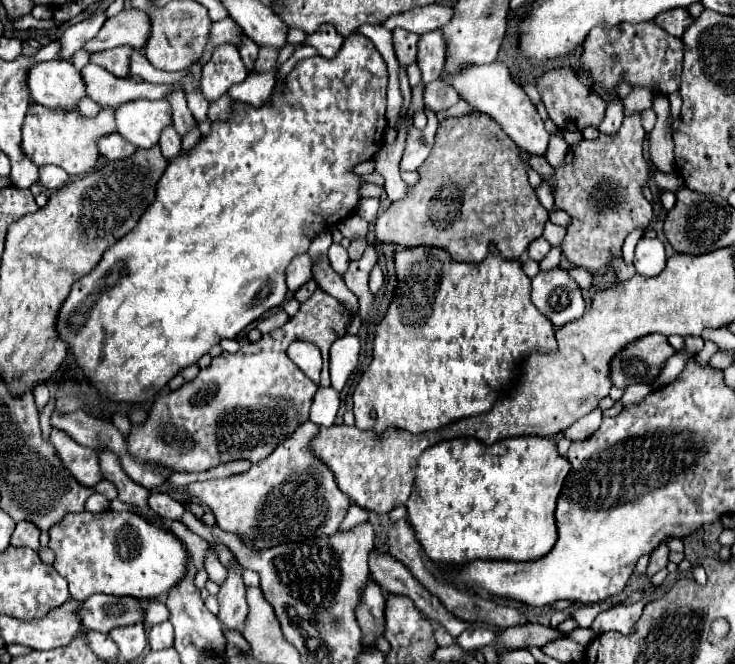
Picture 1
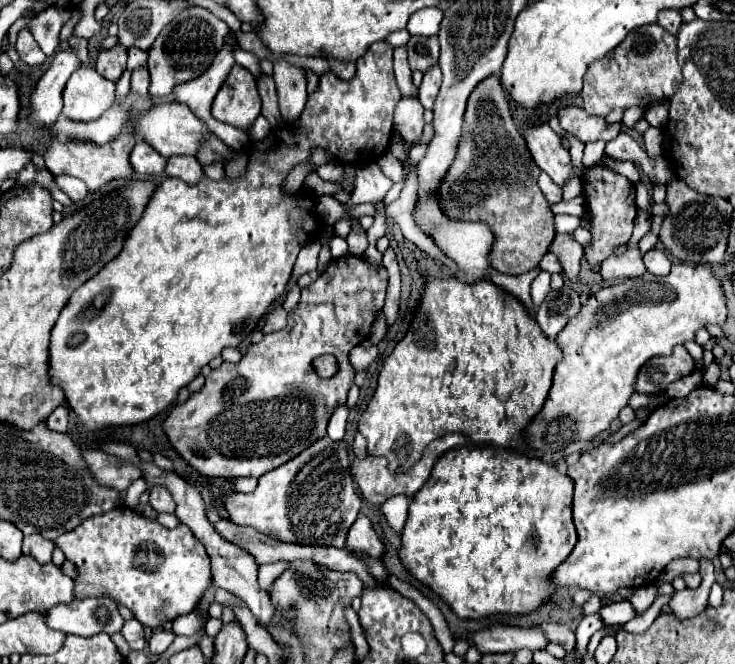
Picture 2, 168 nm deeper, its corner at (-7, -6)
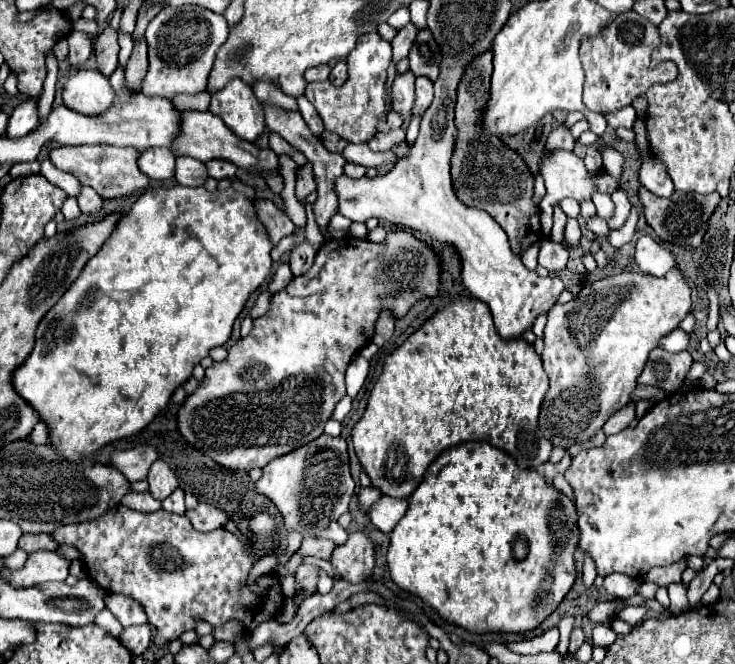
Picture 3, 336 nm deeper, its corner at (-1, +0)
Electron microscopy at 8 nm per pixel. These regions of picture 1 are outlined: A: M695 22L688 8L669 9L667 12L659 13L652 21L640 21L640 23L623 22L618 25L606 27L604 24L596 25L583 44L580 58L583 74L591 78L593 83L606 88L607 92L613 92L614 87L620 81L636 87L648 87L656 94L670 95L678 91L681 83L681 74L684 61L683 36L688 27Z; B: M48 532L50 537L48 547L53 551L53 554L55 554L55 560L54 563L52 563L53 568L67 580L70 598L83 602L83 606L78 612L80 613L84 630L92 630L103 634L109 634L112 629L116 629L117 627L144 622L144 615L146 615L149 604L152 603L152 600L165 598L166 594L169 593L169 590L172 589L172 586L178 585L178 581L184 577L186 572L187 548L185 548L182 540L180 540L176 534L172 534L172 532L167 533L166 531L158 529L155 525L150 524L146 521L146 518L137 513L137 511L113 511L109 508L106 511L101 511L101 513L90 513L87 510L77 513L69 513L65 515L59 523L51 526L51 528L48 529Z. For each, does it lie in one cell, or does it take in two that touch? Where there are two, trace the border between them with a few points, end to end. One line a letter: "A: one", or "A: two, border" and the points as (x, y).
A: two, border (655, 20), (667, 32), (681, 38)
B: two, border (151, 600), (129, 595), (93, 593), (82, 601)

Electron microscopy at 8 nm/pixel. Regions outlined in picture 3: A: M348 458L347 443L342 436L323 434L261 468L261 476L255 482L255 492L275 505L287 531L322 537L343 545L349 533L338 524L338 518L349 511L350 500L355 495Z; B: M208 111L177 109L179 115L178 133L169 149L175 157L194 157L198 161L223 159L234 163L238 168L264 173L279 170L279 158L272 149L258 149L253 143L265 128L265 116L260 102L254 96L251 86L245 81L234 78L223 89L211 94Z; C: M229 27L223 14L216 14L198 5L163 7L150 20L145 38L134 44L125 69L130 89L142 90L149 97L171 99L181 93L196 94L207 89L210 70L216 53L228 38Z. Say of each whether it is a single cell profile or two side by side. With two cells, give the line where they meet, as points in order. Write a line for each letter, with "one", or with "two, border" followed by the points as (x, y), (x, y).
A: one
B: two, border (208, 111), (217, 116), (243, 140), (253, 142)
C: two, border (145, 38), (147, 66), (142, 75), (141, 89)

